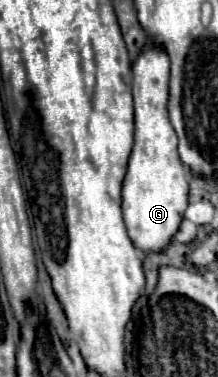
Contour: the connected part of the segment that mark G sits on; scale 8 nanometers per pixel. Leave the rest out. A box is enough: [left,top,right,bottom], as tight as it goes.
[122,46,188,254]

